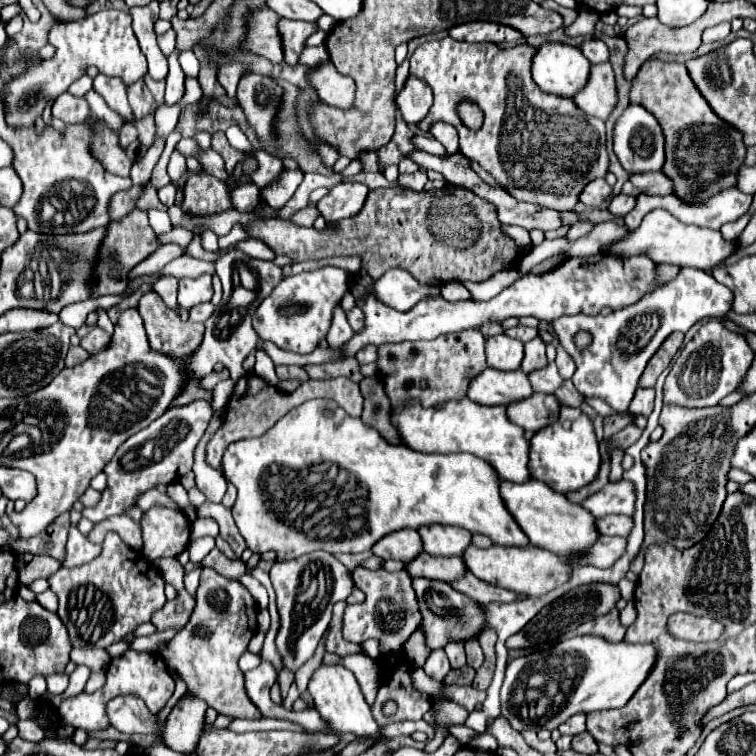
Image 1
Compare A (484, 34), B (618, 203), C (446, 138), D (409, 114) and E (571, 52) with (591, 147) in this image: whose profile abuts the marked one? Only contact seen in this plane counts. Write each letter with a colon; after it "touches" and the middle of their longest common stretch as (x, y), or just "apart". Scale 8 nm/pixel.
A: touches (471, 43)
B: apart
C: touches (451, 125)
D: touches (431, 91)
E: touches (538, 85)

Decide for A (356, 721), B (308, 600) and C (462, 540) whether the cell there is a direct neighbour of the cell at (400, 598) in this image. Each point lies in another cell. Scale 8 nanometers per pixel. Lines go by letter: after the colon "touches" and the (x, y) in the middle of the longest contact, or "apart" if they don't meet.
A: touches (374, 717)
B: touches (352, 578)
C: apart

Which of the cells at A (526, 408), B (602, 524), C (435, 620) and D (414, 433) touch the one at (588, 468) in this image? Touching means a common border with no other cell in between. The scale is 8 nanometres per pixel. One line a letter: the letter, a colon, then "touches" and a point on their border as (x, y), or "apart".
A: touches (552, 421)
B: apart
C: apart
D: touches (528, 459)

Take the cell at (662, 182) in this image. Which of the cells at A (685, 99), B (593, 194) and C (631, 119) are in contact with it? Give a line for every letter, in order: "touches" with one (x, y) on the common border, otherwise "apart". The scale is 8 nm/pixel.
A: touches (670, 178)
B: apart
C: touches (645, 172)

